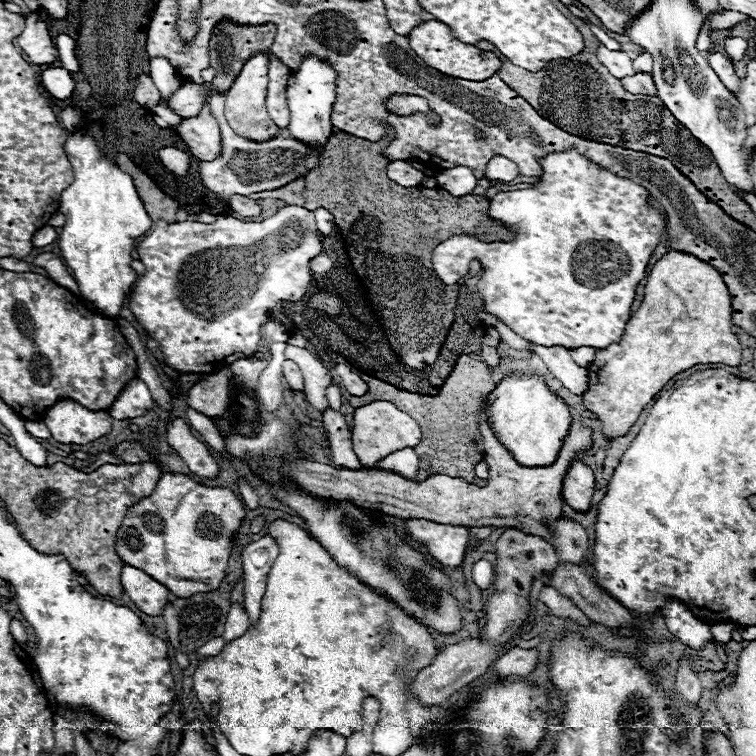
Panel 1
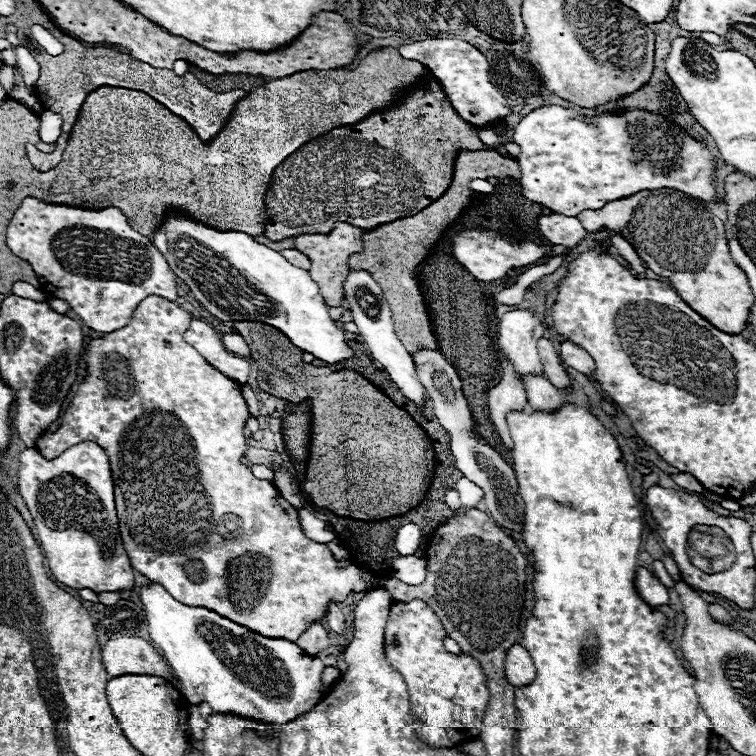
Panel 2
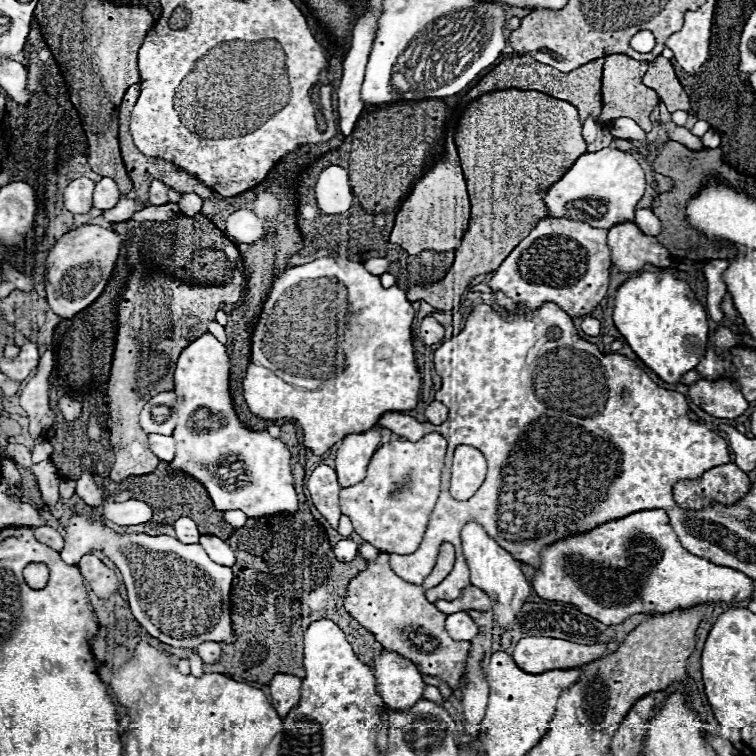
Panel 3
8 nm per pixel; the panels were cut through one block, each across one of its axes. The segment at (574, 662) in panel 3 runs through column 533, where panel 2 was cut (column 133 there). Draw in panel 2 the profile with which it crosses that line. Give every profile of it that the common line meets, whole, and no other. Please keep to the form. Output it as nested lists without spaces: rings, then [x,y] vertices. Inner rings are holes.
[[[118,636],[102,646],[102,664],[108,676],[152,674],[172,678],[164,658],[140,636]]]

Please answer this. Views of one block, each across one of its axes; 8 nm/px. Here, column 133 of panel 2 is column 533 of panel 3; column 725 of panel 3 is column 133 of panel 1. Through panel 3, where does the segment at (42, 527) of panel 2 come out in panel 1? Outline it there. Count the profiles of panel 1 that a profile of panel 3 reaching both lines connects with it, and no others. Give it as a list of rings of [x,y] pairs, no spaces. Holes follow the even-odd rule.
[[[134,566],[122,568],[120,582],[124,586],[124,592],[130,596],[130,600],[144,614],[158,616],[168,604],[168,588],[164,588],[160,582],[156,582],[146,572]]]

